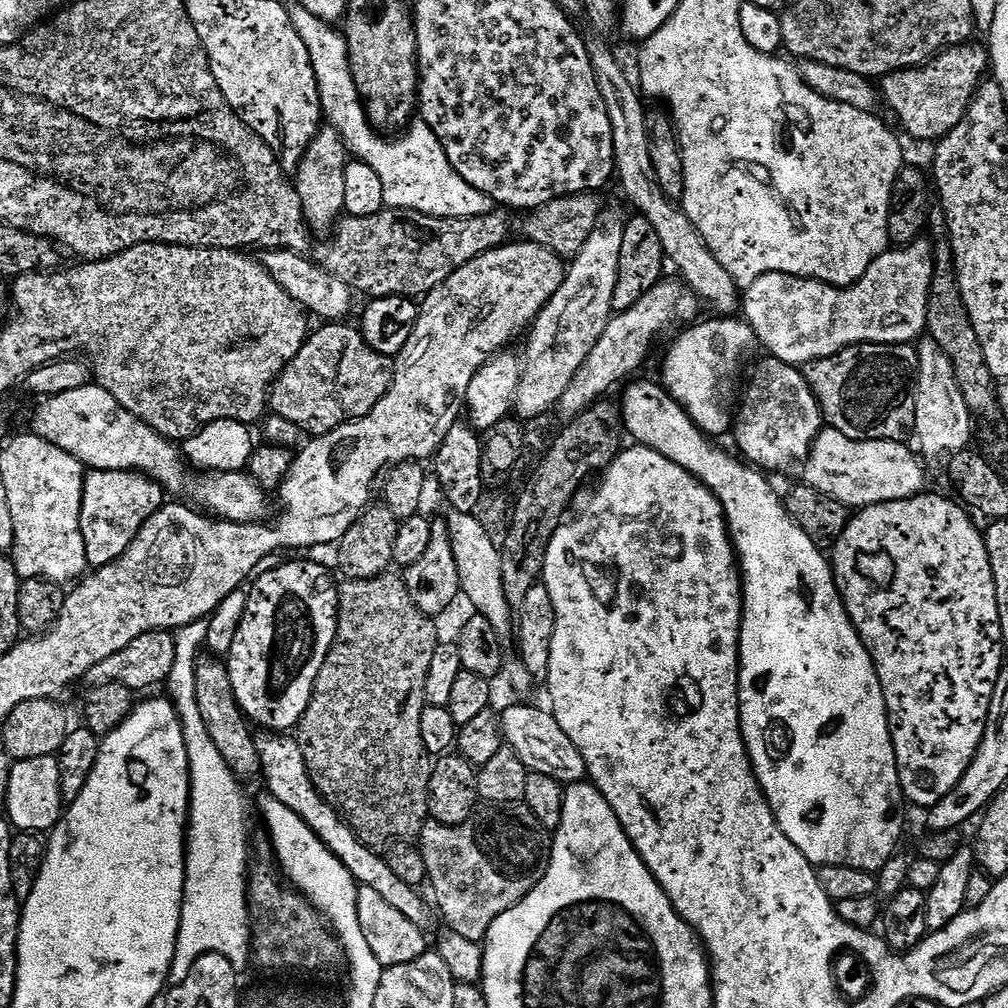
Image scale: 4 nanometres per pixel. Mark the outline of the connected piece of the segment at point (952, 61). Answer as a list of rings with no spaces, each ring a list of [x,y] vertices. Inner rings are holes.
[[[969,42],[945,48],[927,64],[891,72],[879,81],[878,91],[885,109],[896,115],[896,120],[916,140],[939,141],[966,114],[972,97],[990,72],[990,52],[983,43]]]

